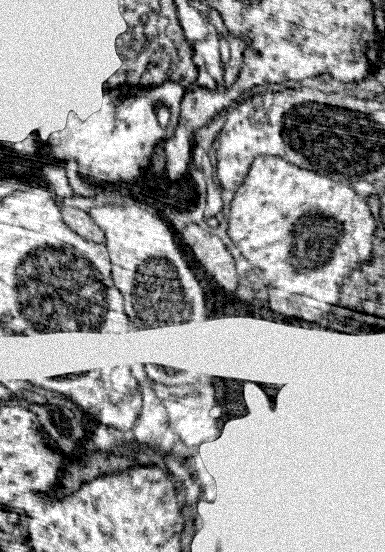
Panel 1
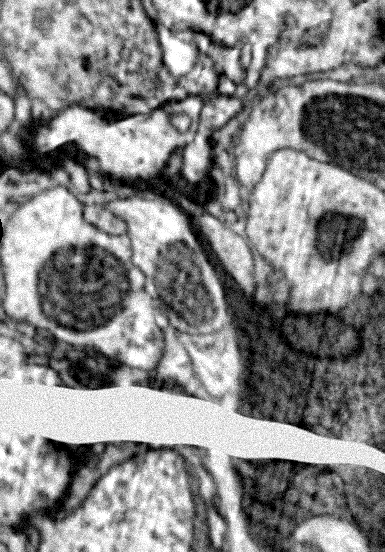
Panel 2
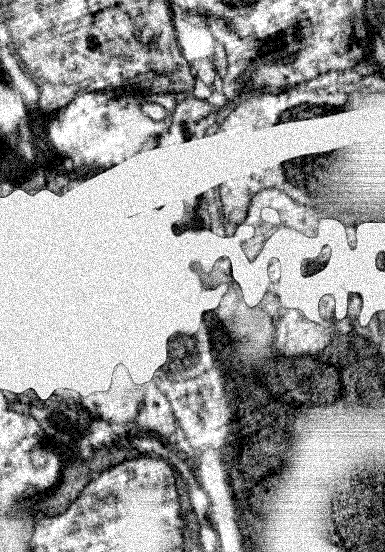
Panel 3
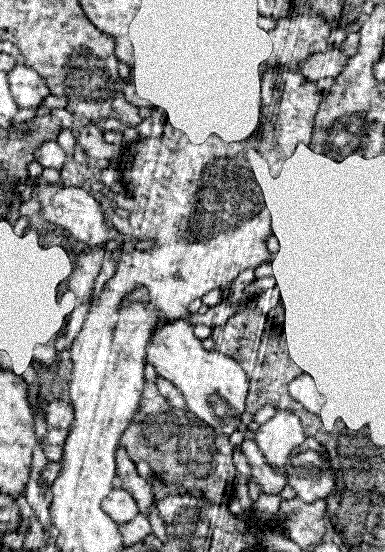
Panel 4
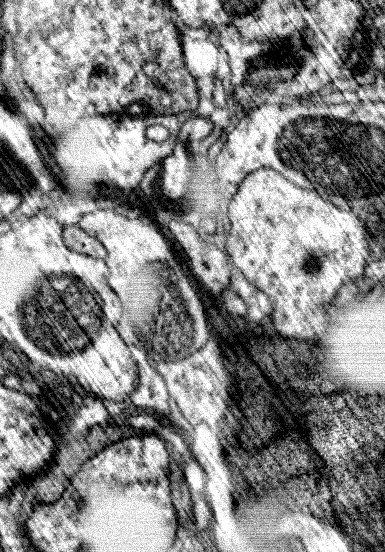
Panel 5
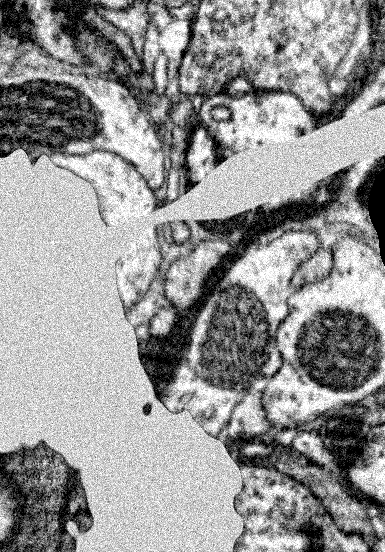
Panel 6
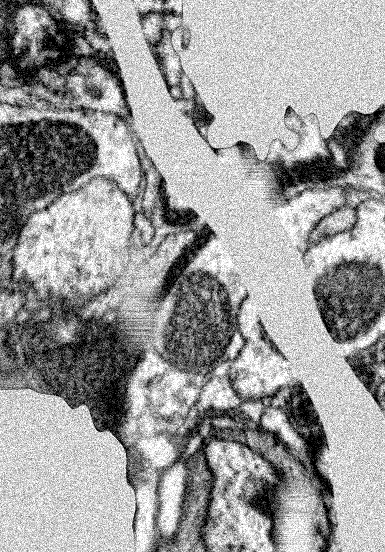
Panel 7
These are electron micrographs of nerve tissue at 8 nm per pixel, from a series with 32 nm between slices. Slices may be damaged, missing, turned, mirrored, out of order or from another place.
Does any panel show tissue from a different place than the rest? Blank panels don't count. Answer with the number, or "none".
4

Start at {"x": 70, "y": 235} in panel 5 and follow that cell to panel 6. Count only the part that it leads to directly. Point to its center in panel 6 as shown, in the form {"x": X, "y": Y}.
{"x": 319, "y": 265}

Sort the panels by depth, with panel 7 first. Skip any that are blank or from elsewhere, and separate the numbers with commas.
7, 6, 5, 3, 2, 1

